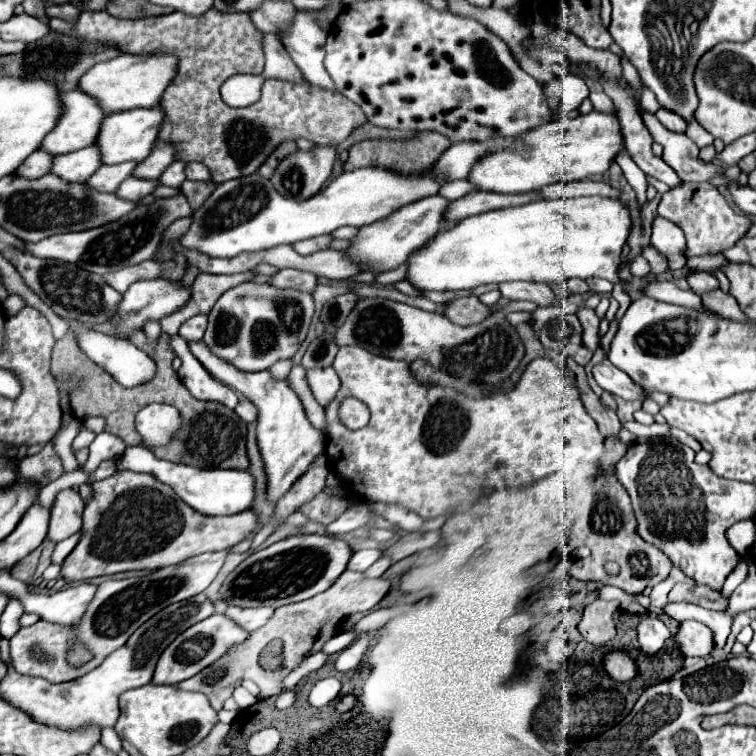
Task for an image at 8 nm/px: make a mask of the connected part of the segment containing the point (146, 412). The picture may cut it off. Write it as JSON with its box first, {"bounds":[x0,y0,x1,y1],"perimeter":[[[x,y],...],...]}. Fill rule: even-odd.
{"bounds":[137,404,181,446],"perimeter":[[[149,404],[137,414],[137,432],[143,438],[143,446],[165,446],[177,432],[181,416],[177,408],[169,404]]]}

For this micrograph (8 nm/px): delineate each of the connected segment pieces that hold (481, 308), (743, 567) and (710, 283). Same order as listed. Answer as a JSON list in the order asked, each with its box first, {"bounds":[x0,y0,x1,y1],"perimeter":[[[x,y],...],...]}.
[{"bounds":[445,296,491,324],"perimeter":[[[469,296],[469,298],[457,298],[453,302],[447,304],[445,316],[455,322],[455,324],[477,324],[481,320],[485,320],[491,314],[491,310],[479,302],[477,296]]]},{"bounds":[721,559,747,599],"perimeter":[[[741,559],[741,562],[739,562],[735,570],[733,570],[733,572],[731,572],[731,574],[728,576],[721,590],[722,595],[726,599],[728,599],[733,593],[733,590],[735,590],[739,584],[745,580],[747,577],[747,572],[747,564],[743,559]]]},{"bounds":[687,272,719,294],"perimeter":[[[689,272],[687,280],[689,280],[689,286],[695,294],[713,292],[719,288],[719,280],[709,272]]]}]

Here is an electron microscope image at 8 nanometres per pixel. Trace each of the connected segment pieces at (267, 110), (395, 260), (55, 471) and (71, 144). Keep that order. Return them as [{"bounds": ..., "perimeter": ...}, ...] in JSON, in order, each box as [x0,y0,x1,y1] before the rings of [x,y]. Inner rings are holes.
[{"bounds":[49,8,367,184],"perimeter":[[[211,8],[201,16],[189,16],[185,12],[171,12],[167,16],[149,16],[141,20],[125,20],[109,16],[106,11],[82,11],[77,24],[67,24],[61,18],[49,20],[51,30],[65,32],[67,36],[77,36],[89,42],[101,42],[115,46],[117,50],[125,54],[173,54],[179,60],[177,74],[163,92],[159,100],[159,108],[163,110],[165,118],[159,128],[159,140],[171,142],[175,148],[175,158],[185,162],[203,162],[209,172],[211,180],[215,184],[223,184],[233,178],[249,176],[257,172],[257,168],[265,162],[265,158],[281,144],[283,140],[295,140],[295,138],[307,138],[315,144],[339,144],[343,142],[355,128],[359,128],[367,118],[361,112],[357,104],[353,104],[349,98],[341,96],[339,92],[327,92],[323,88],[311,86],[311,84],[291,84],[283,80],[265,80],[261,88],[259,102],[247,106],[247,108],[229,108],[221,96],[219,86],[225,82],[225,78],[233,74],[261,74],[265,66],[265,54],[261,48],[263,34],[261,30],[249,20],[249,14],[237,12],[237,14],[221,14],[219,10]]]},{"bounds":[343,196,447,272],"perimeter":[[[427,196],[419,202],[407,204],[405,208],[399,208],[397,212],[389,214],[385,220],[377,220],[373,224],[361,226],[359,232],[351,238],[351,246],[343,250],[349,254],[349,260],[357,264],[363,272],[389,272],[401,266],[407,256],[415,250],[419,250],[423,244],[427,244],[429,238],[433,238],[441,228],[441,218],[447,208],[447,200],[443,196]]]},{"bounds":[19,442,63,488],"perimeter":[[[47,442],[39,454],[25,456],[19,462],[19,476],[23,480],[37,480],[41,488],[57,480],[61,474],[63,474],[63,464],[61,458],[55,454],[51,442]]]},{"bounds":[39,90,105,156],"perimeter":[[[79,90],[63,92],[59,100],[63,106],[61,120],[57,120],[53,132],[45,136],[39,148],[43,152],[49,152],[51,156],[69,154],[91,146],[97,138],[101,120],[105,118],[97,100]]]}]

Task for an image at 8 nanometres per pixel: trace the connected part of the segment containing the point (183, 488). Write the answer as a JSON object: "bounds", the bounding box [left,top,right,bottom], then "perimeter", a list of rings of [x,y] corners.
{"bounds":[117,446,253,516],"perimeter":[[[133,446],[123,452],[123,456],[117,462],[119,470],[133,470],[143,474],[153,474],[155,480],[171,486],[185,504],[189,504],[193,510],[205,514],[205,516],[231,516],[237,512],[243,512],[251,506],[253,500],[253,478],[247,470],[201,470],[185,464],[175,464],[167,460],[159,460],[153,456],[151,450],[143,446]]]}

